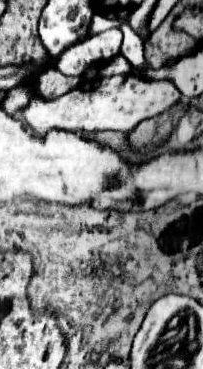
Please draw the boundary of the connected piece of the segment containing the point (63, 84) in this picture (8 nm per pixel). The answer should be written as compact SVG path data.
M48 67L38 75L36 93L44 99L56 99L68 93L70 89L76 89L80 81L82 81L80 77L66 77L66 75L60 75L54 67Z

